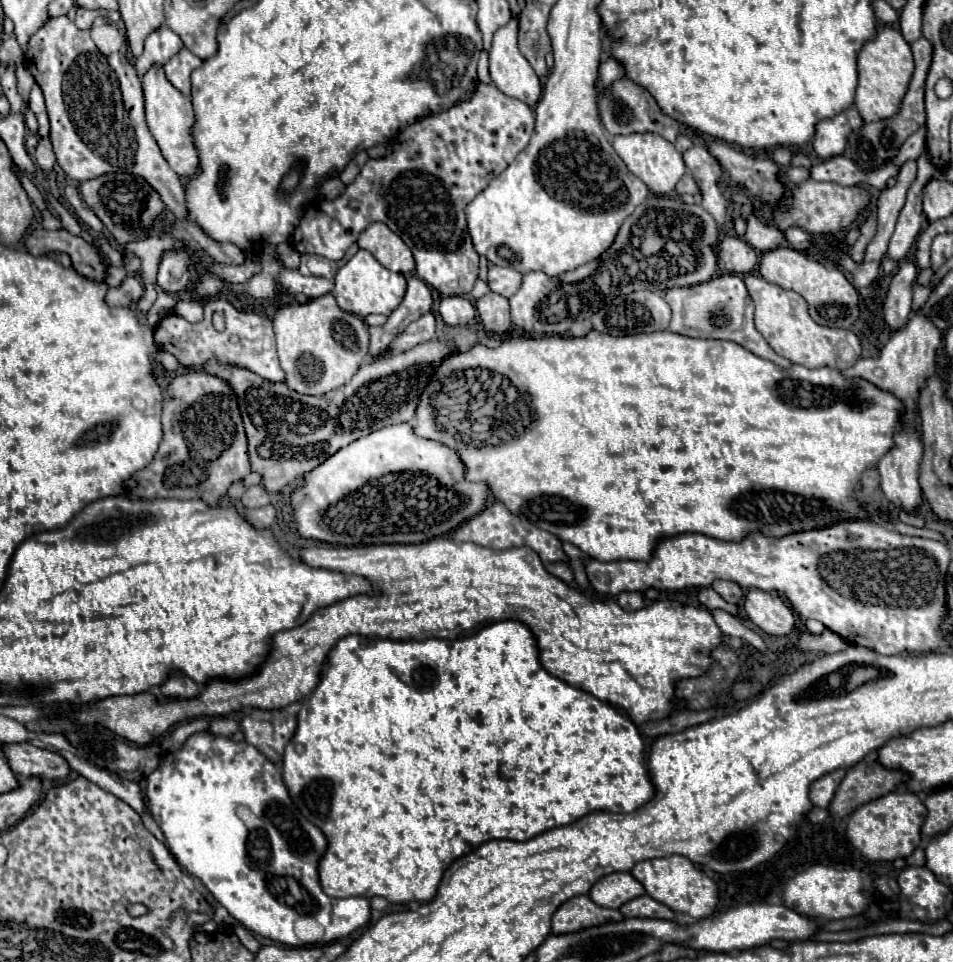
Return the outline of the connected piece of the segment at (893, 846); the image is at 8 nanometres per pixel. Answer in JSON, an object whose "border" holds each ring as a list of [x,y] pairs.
{"border":[[[900,790],[900,792],[890,792],[878,800],[866,802],[860,806],[848,820],[848,838],[856,850],[862,852],[868,860],[874,862],[890,862],[896,858],[906,858],[914,852],[914,848],[922,842],[920,828],[924,824],[926,816],[926,806],[918,800],[916,794],[910,790]]]}

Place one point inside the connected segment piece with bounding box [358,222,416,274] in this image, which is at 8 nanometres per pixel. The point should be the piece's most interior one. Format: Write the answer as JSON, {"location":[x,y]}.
{"location":[389,250]}

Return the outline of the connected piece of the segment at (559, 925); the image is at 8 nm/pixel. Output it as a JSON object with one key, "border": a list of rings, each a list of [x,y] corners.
{"border":[[[574,896],[564,902],[552,916],[552,934],[578,932],[604,922],[618,922],[624,916],[618,910],[602,908],[594,904],[588,896]]]}

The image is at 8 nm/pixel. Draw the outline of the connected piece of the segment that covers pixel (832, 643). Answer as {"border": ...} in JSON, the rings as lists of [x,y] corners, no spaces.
{"border":[[[824,630],[824,634],[820,636],[812,636],[810,632],[806,632],[800,640],[800,648],[802,650],[810,650],[810,652],[826,652],[826,654],[832,654],[832,652],[840,652],[844,650],[848,644],[838,636],[834,634],[832,630]]]}

